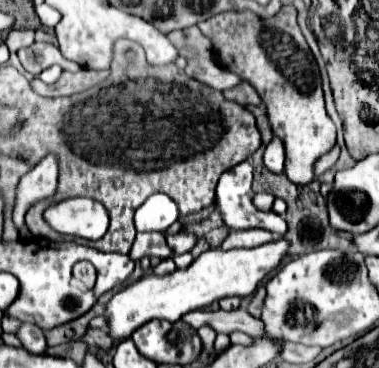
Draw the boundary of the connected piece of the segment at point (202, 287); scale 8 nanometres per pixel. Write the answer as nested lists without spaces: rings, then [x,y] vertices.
[[[285,238],[261,244],[257,248],[235,248],[235,250],[221,250],[211,248],[203,252],[193,264],[185,270],[175,270],[167,276],[145,276],[135,284],[127,286],[125,290],[117,292],[107,304],[107,320],[109,320],[109,334],[113,340],[129,338],[139,326],[145,322],[159,318],[177,322],[183,314],[199,308],[207,308],[215,300],[227,296],[251,296],[261,280],[275,270],[289,250],[289,242]]]

